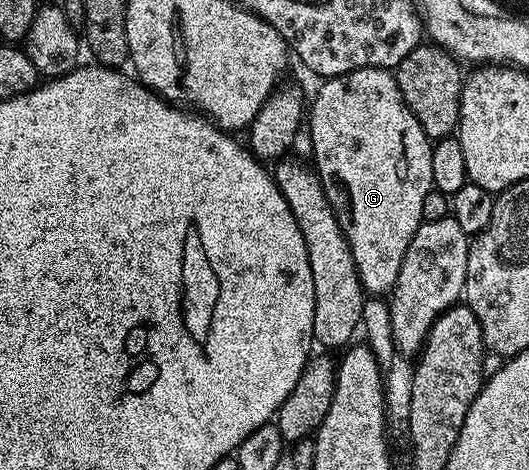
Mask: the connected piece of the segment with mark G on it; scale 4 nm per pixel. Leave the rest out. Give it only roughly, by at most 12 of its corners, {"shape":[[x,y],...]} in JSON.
{"shape":[[389,70],[329,77],[306,124],[364,293],[391,294],[433,142]]}

